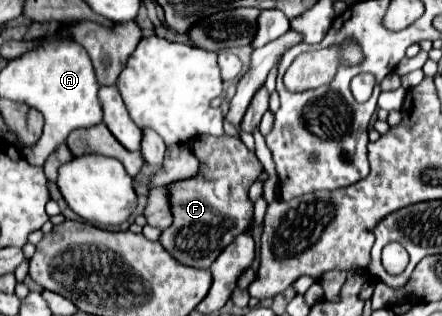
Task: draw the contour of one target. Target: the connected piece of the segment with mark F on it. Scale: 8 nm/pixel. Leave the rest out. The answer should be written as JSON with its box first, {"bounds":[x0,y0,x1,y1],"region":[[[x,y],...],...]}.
{"bounds":[159,134,261,268],"region":[[[203,134],[193,142],[193,154],[199,160],[199,174],[187,180],[179,180],[167,186],[169,204],[171,204],[171,216],[173,222],[167,230],[161,232],[159,242],[161,246],[181,264],[191,268],[209,268],[215,258],[223,252],[227,244],[241,232],[245,232],[253,222],[253,202],[249,200],[249,186],[257,180],[261,174],[261,162],[257,160],[255,152],[251,152],[237,136],[209,136]]]}

